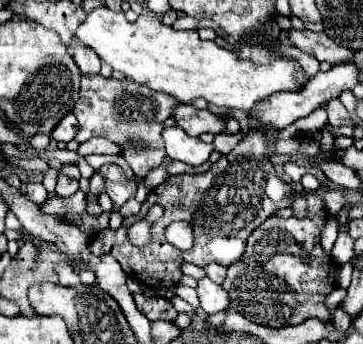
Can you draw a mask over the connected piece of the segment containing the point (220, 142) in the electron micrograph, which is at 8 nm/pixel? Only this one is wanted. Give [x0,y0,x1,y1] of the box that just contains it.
[214,133,242,153]

